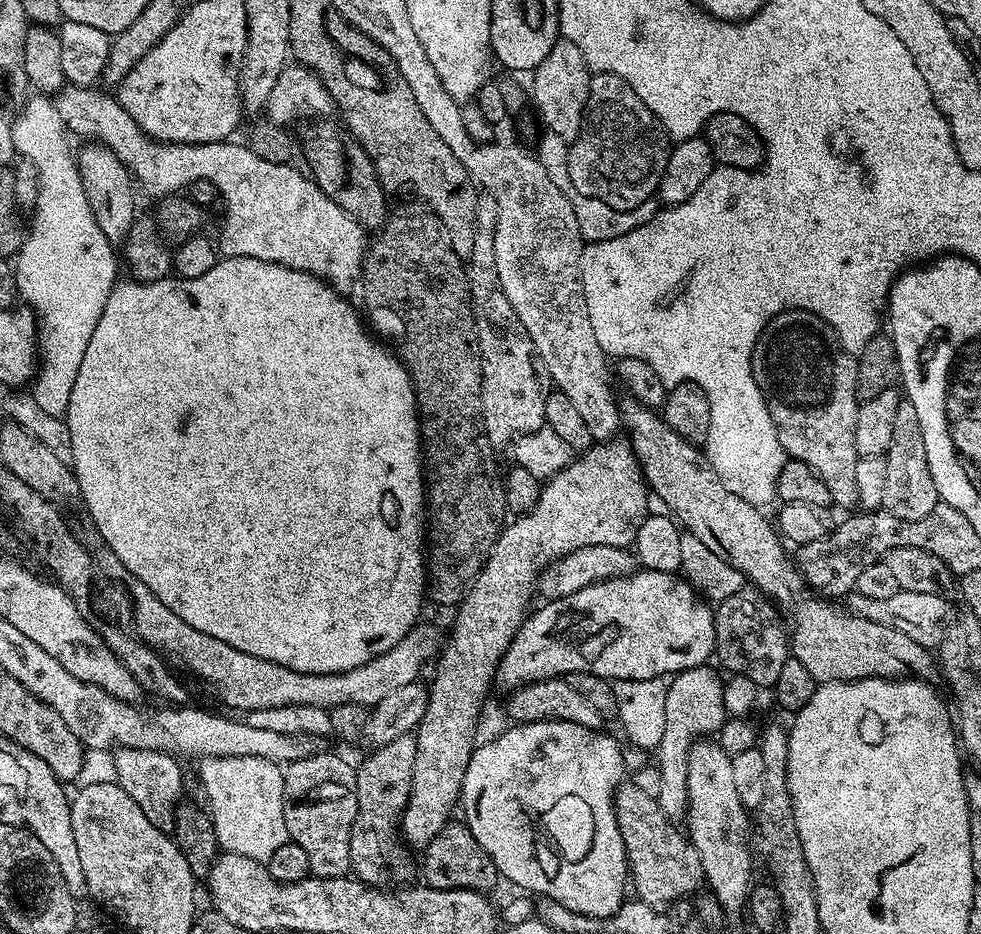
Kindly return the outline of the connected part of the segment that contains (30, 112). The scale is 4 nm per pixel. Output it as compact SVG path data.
M33 95L33 100L28 100L24 104L24 109L17 114L16 120L11 121L12 137L14 138L14 146L17 153L23 159L34 162L34 166L38 170L38 198L34 205L36 213L32 216L32 229L27 229L24 237L24 244L19 250L14 260L14 271L16 274L16 290L19 299L23 301L27 307L31 308L36 314L38 321L38 367L34 373L34 385L36 391L34 397L38 406L50 416L63 417L67 413L70 406L70 394L74 394L74 378L78 378L78 369L82 367L82 358L86 354L86 346L90 342L90 334L94 334L94 326L98 326L98 318L102 318L102 310L106 306L106 298L110 298L112 289L118 283L118 275L116 276L116 260L118 264L118 256L114 253L114 245L106 238L106 234L102 234L102 230L98 226L98 222L94 222L94 214L90 210L90 206L86 202L86 194L82 190L82 178L80 177L80 169L78 167L77 157L74 152L68 149L68 140L70 141L70 133L64 127L62 122L62 114L58 114L55 103L47 95Z

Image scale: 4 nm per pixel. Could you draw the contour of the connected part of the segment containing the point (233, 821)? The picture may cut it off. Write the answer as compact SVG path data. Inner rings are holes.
M223 754L199 759L198 772L208 798L208 812L223 851L266 862L288 839L284 810L284 775L279 763L254 756Z

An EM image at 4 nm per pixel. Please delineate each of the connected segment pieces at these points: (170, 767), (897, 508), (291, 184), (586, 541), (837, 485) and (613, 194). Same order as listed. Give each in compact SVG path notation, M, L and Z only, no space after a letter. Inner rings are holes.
M121 748L115 749L114 765L117 766L116 783L134 802L138 802L138 810L150 818L150 822L160 832L171 833L176 827L176 806L181 803L184 792L184 776L180 773L180 764L175 755L166 752L155 752L149 748Z
M901 402L898 411L895 440L890 441L890 450L886 453L886 490L882 490L882 508L894 518L914 522L918 518L926 518L926 514L930 514L930 510L934 510L941 499L926 462L926 448L918 414L914 414L914 406L907 402Z
M223 140L209 144L168 143L168 164L164 164L164 168L152 176L152 184L160 184L160 180L180 180L180 172L204 172L204 178L212 176L212 180L216 180L214 186L220 191L223 203L228 203L228 216L232 219L228 228L220 232L218 252L221 257L258 258L271 264L281 264L284 268L310 272L337 290L344 290L351 280L359 281L367 239L361 237L360 229L352 221L351 214L334 203L315 180L303 172L304 177L298 169L292 168L291 163L266 162L266 158L258 158L258 154L254 154L243 143L232 143Z
M613 438L607 442L593 443L587 452L579 453L571 464L549 480L543 481L540 497L534 508L524 515L517 515L512 520L513 524L503 525L500 535L492 543L488 561L455 609L456 621L452 624L452 633L449 636L447 633L446 643L434 664L436 673L432 676L432 682L430 681L426 712L414 731L416 757L412 789L402 817L402 836L409 845L427 846L444 825L449 823L451 816L448 815L451 814L452 807L455 804L457 807L466 766L477 743L476 727L480 724L480 707L488 696L488 687L494 684L496 667L504 657L504 651L510 647L512 639L516 637L516 629L526 619L524 607L528 604L527 592L531 588L533 591L534 581L549 567L550 562L559 560L561 556L569 556L575 548L628 548L635 541L638 526L642 526L644 519L650 515L648 500L650 501L650 489L644 480L638 458L632 453L631 443L624 438Z
M792 308L773 316L752 347L752 377L768 402L770 418L785 457L806 462L806 466L810 466L810 470L814 470L814 474L826 482L832 504L837 509L855 509L858 504L858 482L854 482L854 470L858 457L852 449L853 402L847 387L836 385L836 377L840 380L847 377L851 361L839 352L831 333L820 321L822 318L818 318L815 312L808 312L804 308Z
M597 72L590 79L590 90L588 91L588 101L584 107L584 125L580 127L580 132L575 140L568 145L569 158L569 174L570 182L573 189L580 195L588 195L590 198L601 199L607 206L613 207L614 210L628 211L631 208L637 207L639 203L653 199L657 195L660 187L660 179L662 178L662 170L668 161L669 149L664 148L665 137L662 135L661 129L658 127L658 121L653 116L652 111L648 108L647 103L641 100L639 96L632 93L632 87L622 78L618 78L609 72Z

